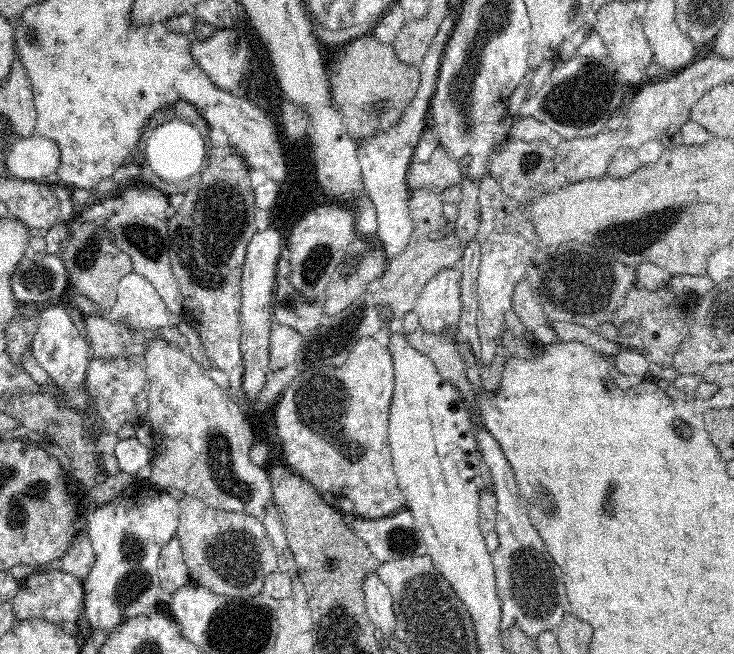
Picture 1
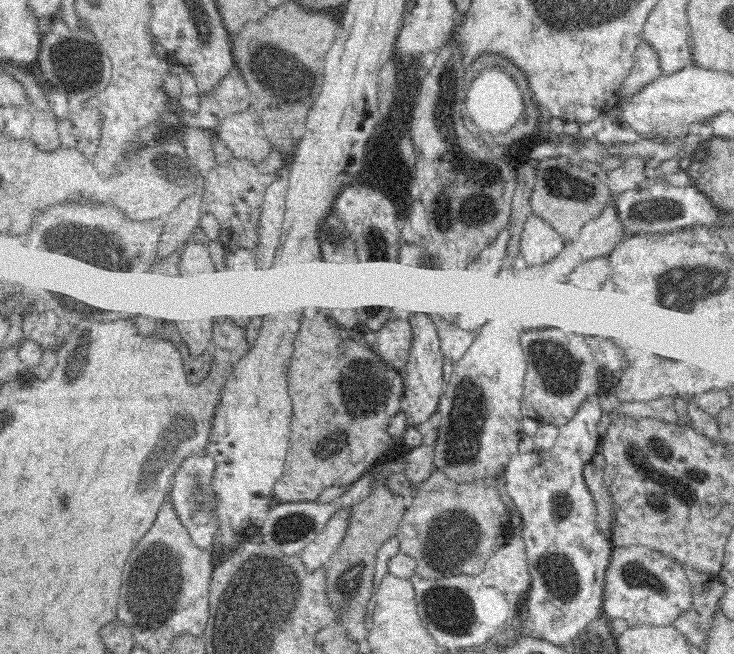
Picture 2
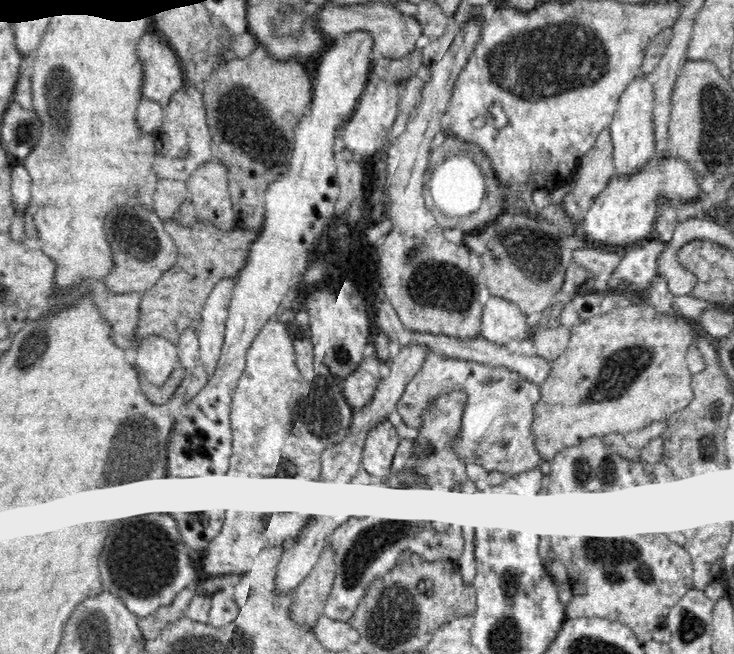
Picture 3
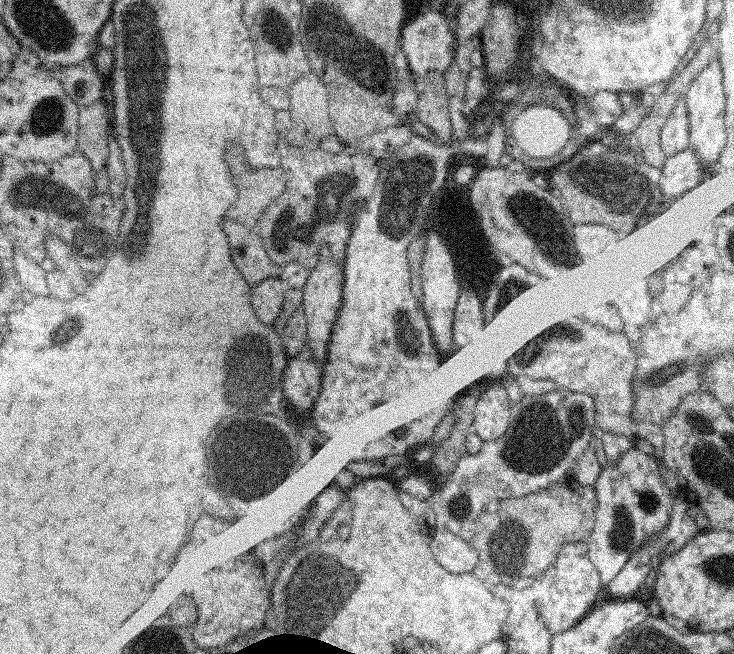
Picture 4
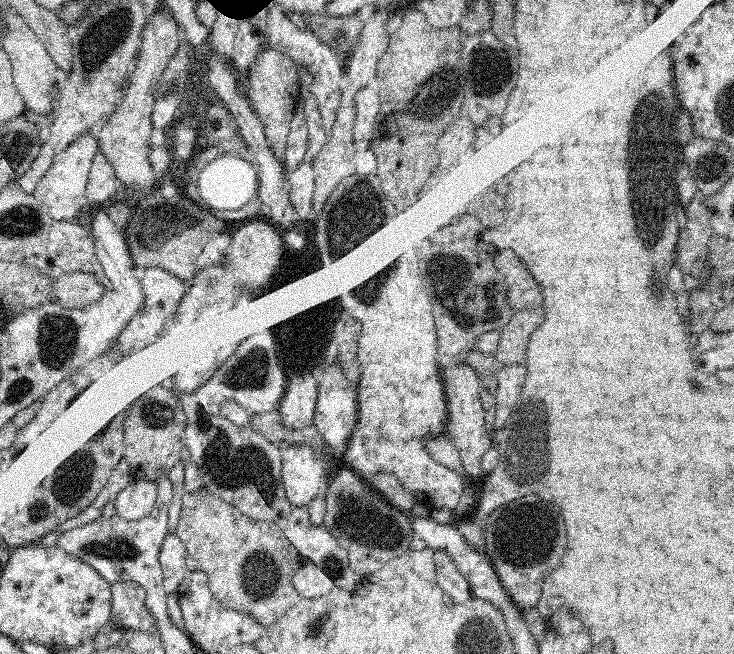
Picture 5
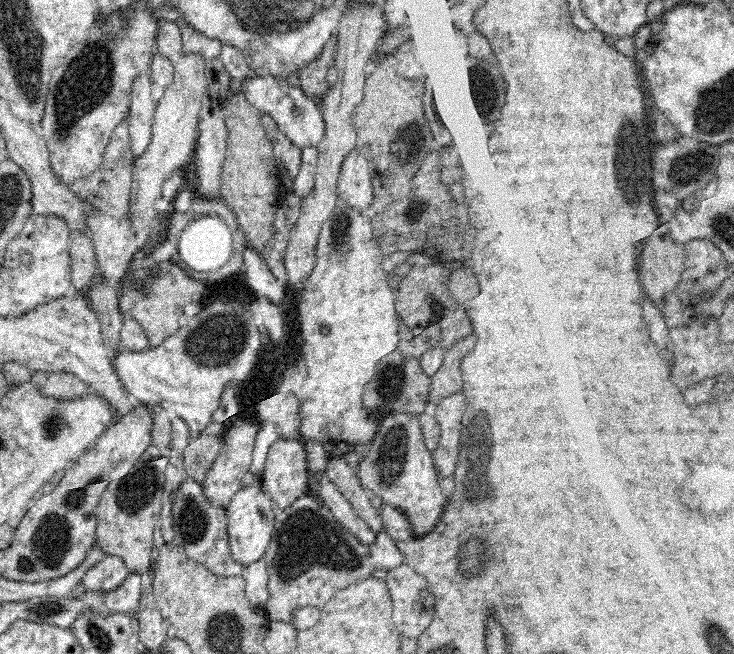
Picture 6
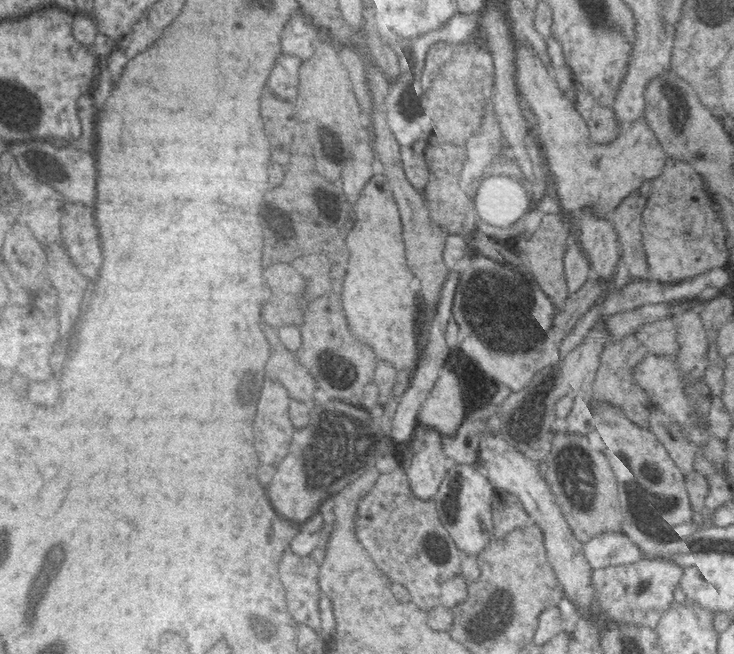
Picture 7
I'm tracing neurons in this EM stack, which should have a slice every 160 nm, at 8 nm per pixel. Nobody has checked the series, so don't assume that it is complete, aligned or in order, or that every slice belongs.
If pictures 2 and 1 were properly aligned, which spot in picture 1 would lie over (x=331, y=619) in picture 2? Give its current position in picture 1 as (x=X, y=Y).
(x=352, y=642)

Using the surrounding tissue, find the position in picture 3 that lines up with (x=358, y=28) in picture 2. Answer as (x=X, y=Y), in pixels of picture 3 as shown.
(x=321, y=91)

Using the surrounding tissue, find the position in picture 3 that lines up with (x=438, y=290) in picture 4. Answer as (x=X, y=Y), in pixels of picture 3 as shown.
(x=351, y=370)

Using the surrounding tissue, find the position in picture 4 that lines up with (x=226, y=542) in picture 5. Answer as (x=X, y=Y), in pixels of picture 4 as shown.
(x=552, y=528)

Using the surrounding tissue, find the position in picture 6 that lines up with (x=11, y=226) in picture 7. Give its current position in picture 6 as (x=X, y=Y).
(x=715, y=237)

